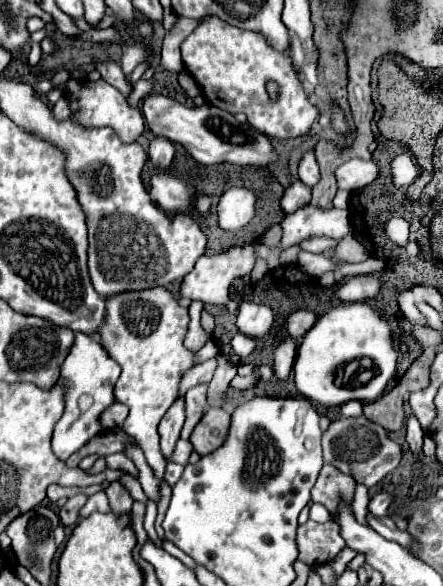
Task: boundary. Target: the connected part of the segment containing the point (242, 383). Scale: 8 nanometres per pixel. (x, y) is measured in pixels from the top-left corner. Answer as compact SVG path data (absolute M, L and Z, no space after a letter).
M254 367L254 371L250 375L246 375L246 377L236 375L232 379L232 385L238 387L238 389L248 389L248 387L254 387L258 381L260 381L260 367Z

